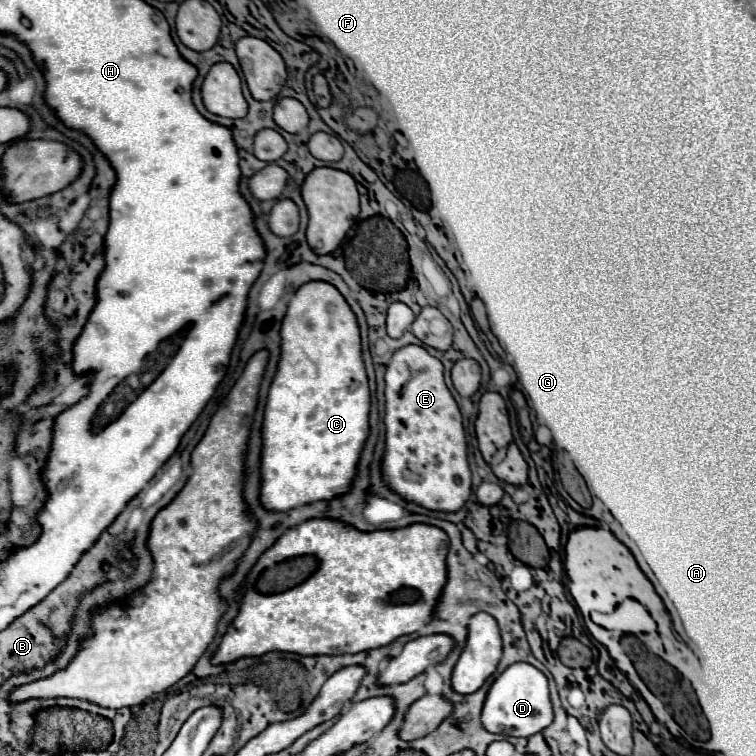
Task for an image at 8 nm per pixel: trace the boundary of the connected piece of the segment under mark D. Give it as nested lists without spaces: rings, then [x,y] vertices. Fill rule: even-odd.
[[[517,662],[509,666],[491,686],[481,722],[489,732],[505,734],[505,736],[533,736],[537,732],[543,732],[553,722],[553,704],[549,696],[549,680],[547,676],[527,662]]]

